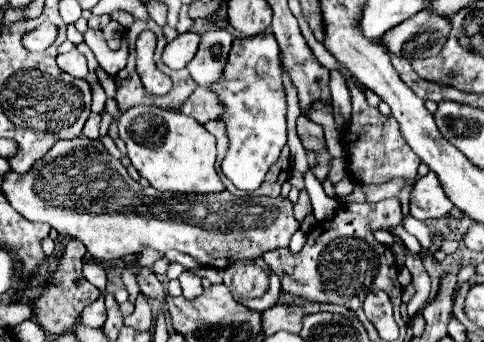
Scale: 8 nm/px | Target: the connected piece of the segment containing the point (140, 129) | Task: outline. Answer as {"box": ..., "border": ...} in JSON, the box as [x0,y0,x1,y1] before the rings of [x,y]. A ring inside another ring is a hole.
{"box":[119,106,225,194],"border":[[[133,106],[119,116],[119,136],[127,144],[131,164],[153,188],[181,194],[211,194],[225,190],[215,170],[215,138],[191,116],[157,106]]]}

